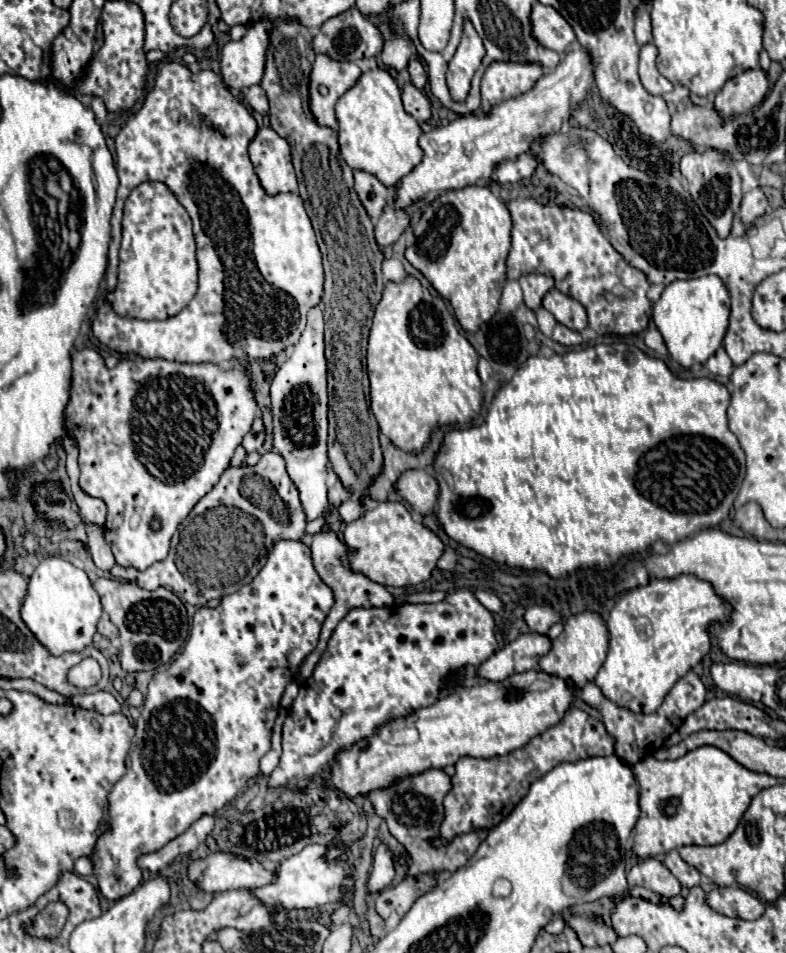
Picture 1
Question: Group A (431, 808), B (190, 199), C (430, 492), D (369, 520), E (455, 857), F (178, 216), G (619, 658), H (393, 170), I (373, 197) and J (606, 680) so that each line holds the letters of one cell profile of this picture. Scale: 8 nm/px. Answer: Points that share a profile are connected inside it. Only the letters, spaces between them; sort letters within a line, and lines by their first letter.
A E
B
C
D
F
G J
H
I

